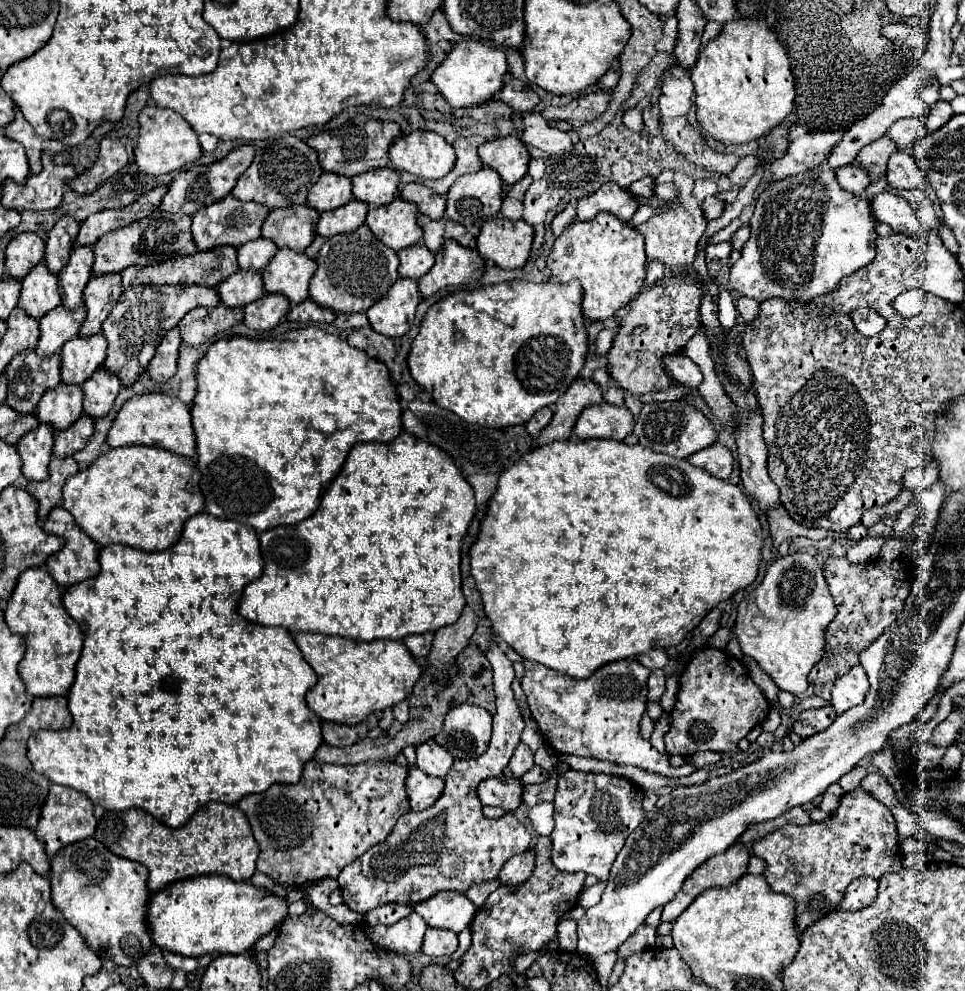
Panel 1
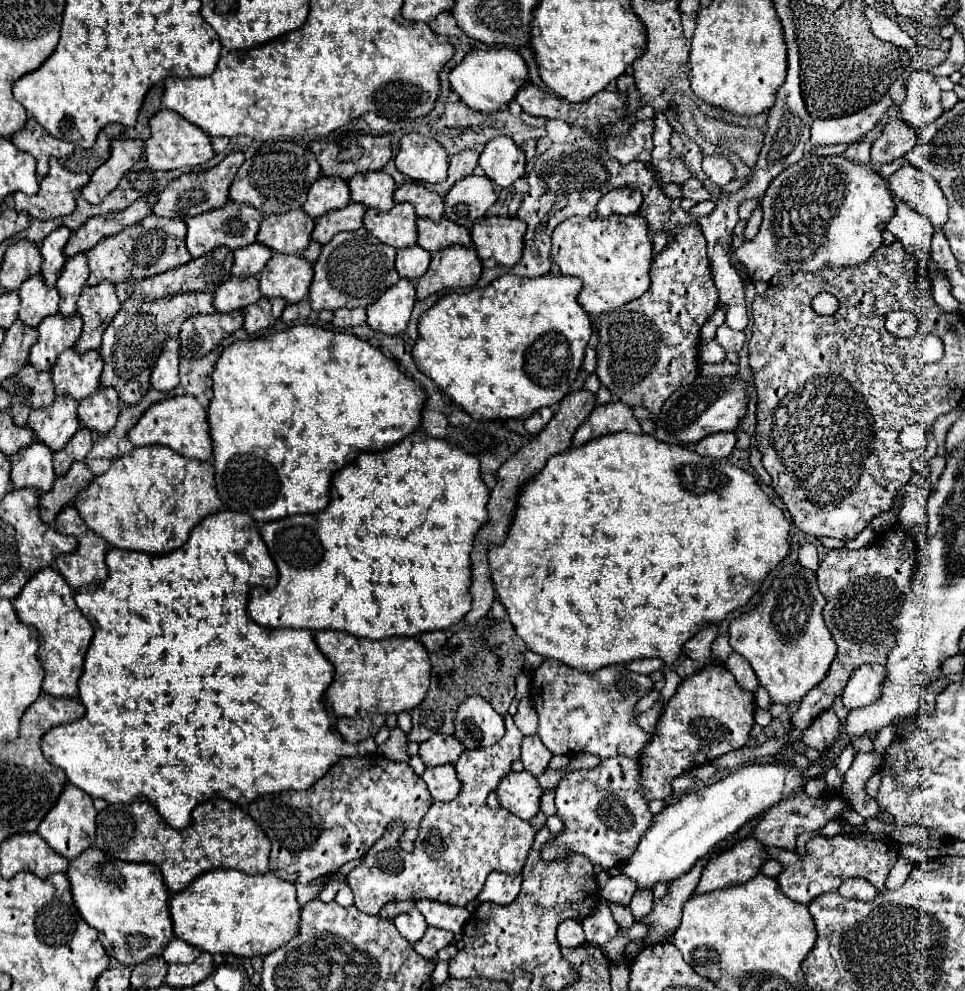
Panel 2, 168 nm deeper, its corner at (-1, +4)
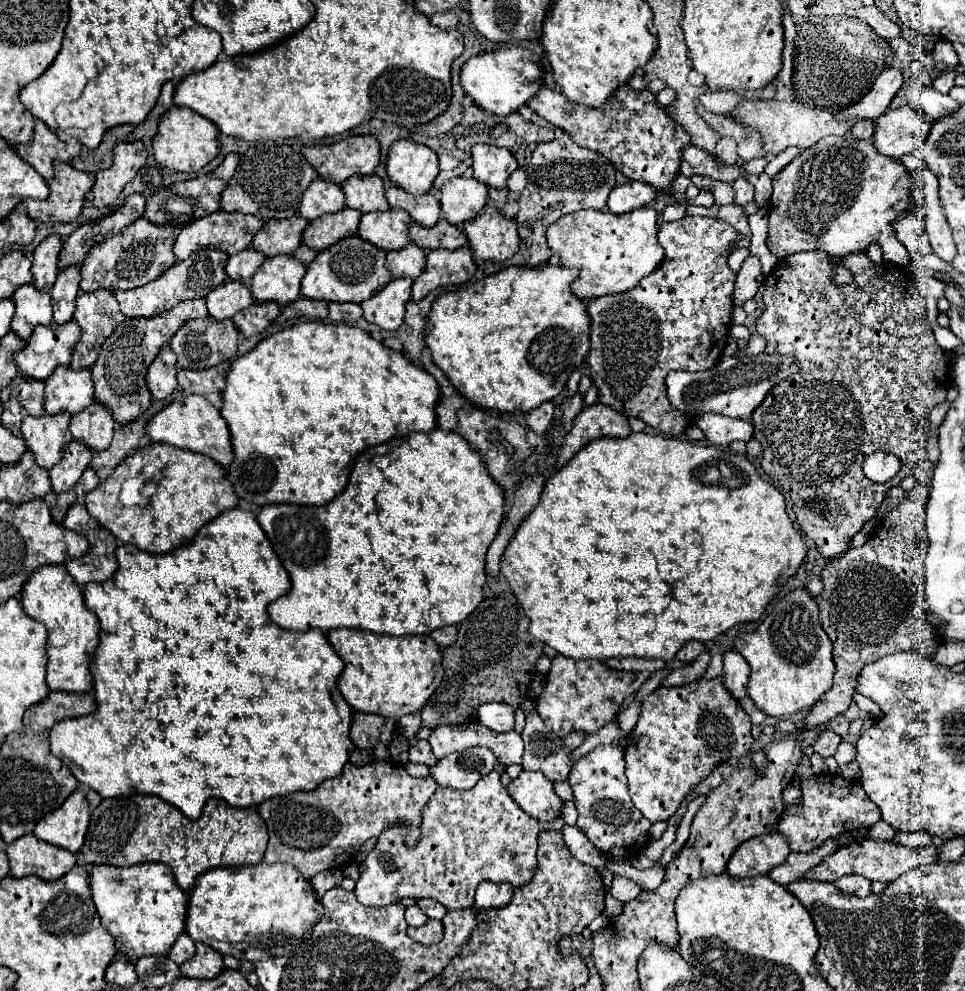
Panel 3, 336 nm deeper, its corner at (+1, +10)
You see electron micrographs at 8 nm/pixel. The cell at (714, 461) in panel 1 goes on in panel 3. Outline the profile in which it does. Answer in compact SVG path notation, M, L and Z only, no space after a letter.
M706 412L696 420L698 428L706 434L706 440L718 446L728 446L734 440L744 440L748 442L752 438L752 424L746 420L736 420L730 416Z

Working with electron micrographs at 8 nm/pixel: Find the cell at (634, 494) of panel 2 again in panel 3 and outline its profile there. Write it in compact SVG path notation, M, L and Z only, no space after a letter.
M638 432L638 434L630 434L628 438L598 438L594 442L590 442L588 446L584 446L566 466L562 466L560 470L552 472L544 484L544 490L542 490L542 496L540 496L540 504L522 520L522 524L518 526L512 542L508 544L504 556L502 556L502 566L500 566L500 572L504 574L504 578L508 580L514 596L518 598L520 606L524 608L526 616L530 618L530 634L538 640L542 640L544 644L552 646L558 654L564 654L568 658L596 658L596 660L608 660L608 658L662 658L666 662L670 662L676 652L682 648L684 642L690 642L690 640L698 640L698 642L708 642L708 640L714 640L718 634L730 630L732 626L740 626L740 624L748 624L748 622L756 622L762 612L766 610L766 606L770 604L770 600L778 594L780 586L784 582L788 582L788 578L792 578L804 556L808 552L808 546L806 542L802 540L800 532L794 528L792 520L788 518L786 514L786 500L784 496L770 484L766 482L760 472L752 466L752 462L744 456L744 454L734 454L730 448L724 448L724 446L706 446L702 442L688 442L688 440L680 440L680 438L666 438L666 436L656 436L656 434L644 434L644 432Z

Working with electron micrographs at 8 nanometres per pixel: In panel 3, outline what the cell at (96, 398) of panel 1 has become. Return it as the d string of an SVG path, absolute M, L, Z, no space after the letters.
M94 402L86 408L86 412L72 416L70 432L76 442L86 444L92 452L100 452L110 446L114 424L116 422L112 418L110 408L104 408L102 404Z

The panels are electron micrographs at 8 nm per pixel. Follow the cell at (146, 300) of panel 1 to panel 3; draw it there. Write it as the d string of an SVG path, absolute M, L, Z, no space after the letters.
M194 298L180 302L176 308L164 312L162 316L154 318L136 318L126 320L124 326L116 328L114 334L102 344L102 350L98 354L98 360L92 368L92 380L94 380L94 400L108 406L112 410L112 416L118 424L130 424L138 416L142 416L150 408L150 392L146 386L146 370L160 352L160 348L176 334L176 330L188 322L196 320L200 316L208 316L206 312L206 300Z

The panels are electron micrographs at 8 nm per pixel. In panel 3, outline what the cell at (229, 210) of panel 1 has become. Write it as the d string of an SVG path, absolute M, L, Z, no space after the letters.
M218 210L214 214L208 214L188 226L182 228L182 232L178 234L176 242L174 242L174 256L176 260L186 260L192 252L196 250L202 250L202 248L214 248L214 250L222 250L226 252L228 256L236 254L236 252L242 252L250 246L252 238L256 232L260 232L260 228L264 226L264 222L258 218L258 216L252 216L252 214L240 214L240 212L224 212L224 210Z

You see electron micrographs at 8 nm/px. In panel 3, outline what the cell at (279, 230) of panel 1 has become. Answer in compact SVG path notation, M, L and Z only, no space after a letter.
M302 216L286 220L270 220L254 236L252 248L268 258L278 254L294 254L294 250L302 244L302 232L306 230L308 224L310 222Z

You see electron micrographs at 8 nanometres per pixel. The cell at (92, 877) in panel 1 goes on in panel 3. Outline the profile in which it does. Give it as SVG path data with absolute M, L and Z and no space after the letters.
M160 862L128 868L86 866L90 888L102 926L116 938L118 954L128 960L142 956L166 956L180 934L184 934L184 916L188 894L178 888L172 870Z

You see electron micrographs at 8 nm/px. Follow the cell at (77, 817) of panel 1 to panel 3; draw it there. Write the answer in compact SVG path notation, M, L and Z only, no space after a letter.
M78 788L68 800L56 810L44 816L34 828L34 836L48 844L66 848L74 854L80 852L90 822L90 804L84 792Z

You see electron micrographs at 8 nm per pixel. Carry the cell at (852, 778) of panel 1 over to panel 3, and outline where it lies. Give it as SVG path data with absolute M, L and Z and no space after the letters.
M878 822L878 824L874 824L874 828L868 830L866 838L870 838L870 840L886 840L886 842L890 842L890 840L894 838L894 830L890 828L890 824Z

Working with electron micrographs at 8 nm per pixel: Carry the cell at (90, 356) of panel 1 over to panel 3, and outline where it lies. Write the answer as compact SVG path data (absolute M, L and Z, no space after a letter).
M60 366L46 380L44 410L48 414L78 414L94 402L94 384L90 370L74 372L70 366Z

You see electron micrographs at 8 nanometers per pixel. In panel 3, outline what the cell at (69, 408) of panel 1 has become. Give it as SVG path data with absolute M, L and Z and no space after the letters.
M24 416L22 420L22 438L26 440L28 450L32 452L36 464L44 470L50 470L60 456L64 454L64 448L72 442L72 434L68 430L70 416Z

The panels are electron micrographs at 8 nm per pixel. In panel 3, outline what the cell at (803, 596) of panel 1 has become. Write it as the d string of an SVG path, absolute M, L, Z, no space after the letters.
M794 590L786 600L778 600L770 614L752 632L742 632L736 640L736 652L750 664L748 696L772 718L786 718L810 708L832 688L834 662L832 642L820 626L818 604L808 590Z

